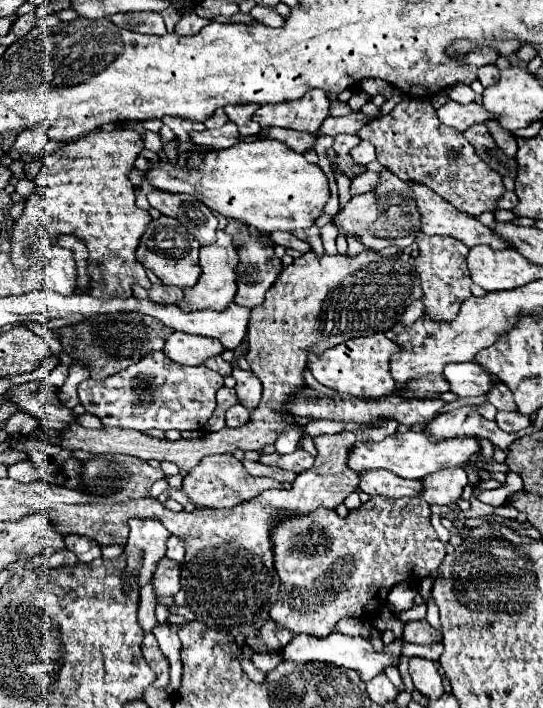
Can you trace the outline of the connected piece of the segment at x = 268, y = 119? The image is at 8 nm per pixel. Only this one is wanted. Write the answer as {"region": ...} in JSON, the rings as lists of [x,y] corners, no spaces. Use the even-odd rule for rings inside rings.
{"region":[[[314,89],[296,101],[262,105],[252,115],[252,119],[260,127],[286,127],[316,135],[318,127],[324,123],[328,113],[330,113],[330,99],[326,91]]]}

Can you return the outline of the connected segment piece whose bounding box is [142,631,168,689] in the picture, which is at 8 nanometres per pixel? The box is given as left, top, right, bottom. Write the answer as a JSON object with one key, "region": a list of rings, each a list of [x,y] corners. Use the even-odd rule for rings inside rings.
{"region":[[[146,631],[144,633],[144,641],[142,641],[142,653],[144,653],[144,659],[146,663],[152,667],[152,671],[156,673],[156,681],[152,683],[154,687],[158,689],[164,689],[168,685],[168,661],[166,657],[162,655],[160,647],[158,647],[158,641],[154,637],[152,631]]]}

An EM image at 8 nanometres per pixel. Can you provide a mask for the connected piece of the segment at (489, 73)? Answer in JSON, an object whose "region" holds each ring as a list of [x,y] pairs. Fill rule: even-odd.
{"region":[[[484,65],[480,71],[478,71],[478,81],[484,85],[484,87],[490,87],[498,81],[498,75],[500,75],[500,69],[496,65]]]}

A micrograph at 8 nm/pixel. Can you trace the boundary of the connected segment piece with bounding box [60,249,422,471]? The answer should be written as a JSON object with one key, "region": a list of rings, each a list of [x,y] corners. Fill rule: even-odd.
{"region":[[[364,251],[358,257],[344,255],[322,255],[304,253],[288,265],[278,281],[268,289],[266,299],[260,307],[252,309],[248,325],[250,351],[246,361],[254,375],[262,381],[262,401],[252,411],[250,423],[230,429],[222,427],[216,433],[208,433],[200,439],[154,439],[132,429],[86,429],[72,425],[68,431],[60,433],[60,447],[82,449],[90,453],[122,453],[136,455],[140,459],[172,461],[184,471],[190,471],[202,457],[214,453],[234,453],[236,449],[260,451],[290,427],[298,427],[294,415],[288,413],[286,403],[298,391],[308,385],[304,381],[304,371],[308,369],[310,355],[322,355],[328,347],[344,343],[354,337],[374,335],[394,327],[404,309],[422,297],[418,285],[418,275],[414,269],[414,259],[410,253],[396,253],[390,257],[380,257],[376,251]]]}

